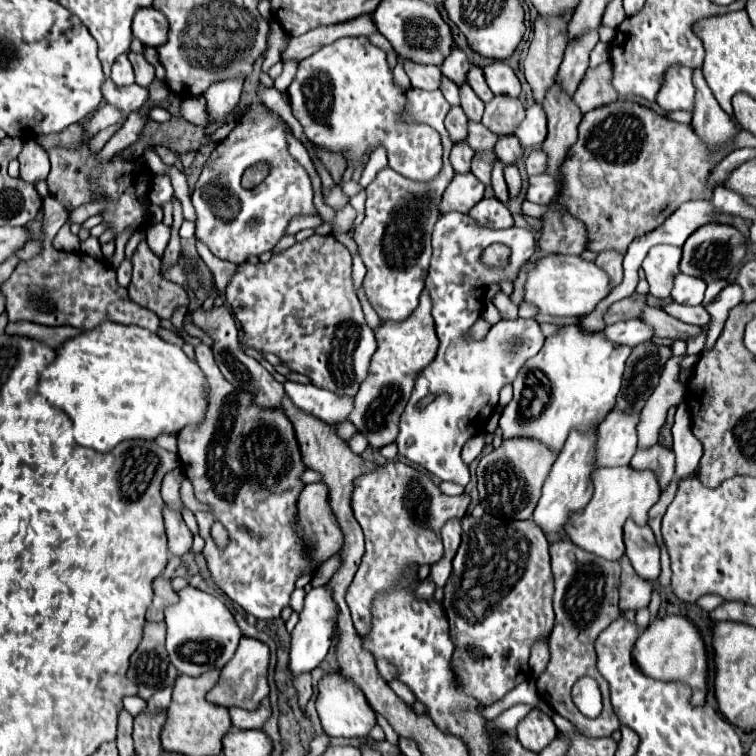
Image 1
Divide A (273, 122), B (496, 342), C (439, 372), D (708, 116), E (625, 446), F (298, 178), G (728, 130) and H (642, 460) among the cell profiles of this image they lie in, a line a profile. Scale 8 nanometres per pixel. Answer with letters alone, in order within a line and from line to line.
A F
B C
D G
E
H

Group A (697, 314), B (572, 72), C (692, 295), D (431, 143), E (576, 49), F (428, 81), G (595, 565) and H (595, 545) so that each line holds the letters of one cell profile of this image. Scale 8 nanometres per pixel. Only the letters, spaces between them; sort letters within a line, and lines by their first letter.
A
B E
C
D
F
G
H

